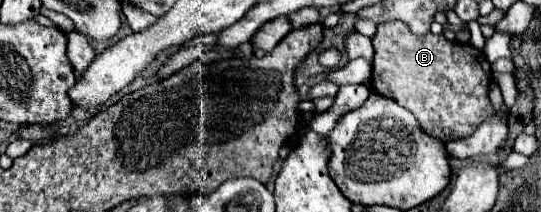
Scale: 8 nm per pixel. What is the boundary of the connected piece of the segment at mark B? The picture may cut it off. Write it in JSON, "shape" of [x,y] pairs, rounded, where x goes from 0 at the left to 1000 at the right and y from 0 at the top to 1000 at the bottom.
{"shape":[[[738,99],[697,127],[689,231],[686,429],[723,458],[741,505],[763,524],[789,637],[819,665],[863,646],[911,533],[904,476],[908,307],[885,231],[826,193],[819,165],[760,165],[760,137]]]}

